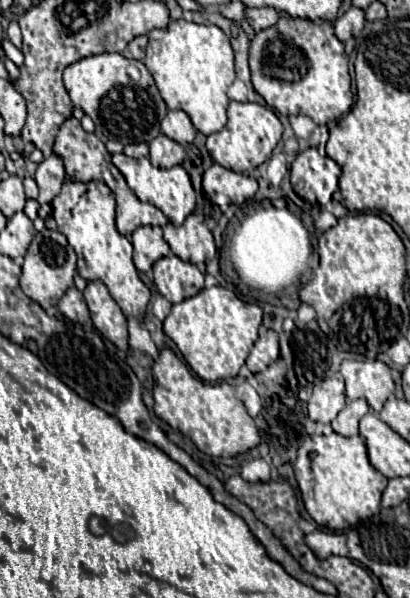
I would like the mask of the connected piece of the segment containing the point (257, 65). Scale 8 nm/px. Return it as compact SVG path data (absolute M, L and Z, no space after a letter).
M280 16L274 26L256 32L250 40L248 62L254 90L278 114L304 114L324 126L346 114L352 106L349 57L330 22L314 24L302 18Z

